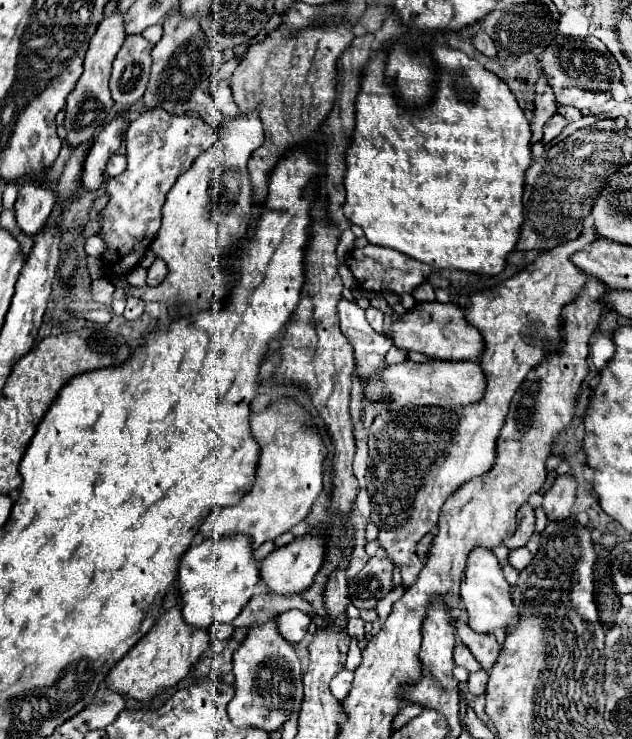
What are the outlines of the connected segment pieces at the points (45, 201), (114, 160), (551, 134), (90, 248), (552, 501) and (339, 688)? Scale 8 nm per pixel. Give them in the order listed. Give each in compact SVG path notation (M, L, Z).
M28 179L20 187L20 193L14 205L18 227L26 235L36 235L44 227L46 219L50 217L54 203L56 203L56 195L50 187Z
M116 153L108 159L108 165L106 165L106 175L108 177L114 177L114 175L120 175L122 171L126 169L126 157L122 153Z
M554 113L554 115L548 119L548 123L544 125L544 137L542 137L542 141L544 141L544 143L550 143L552 139L556 139L566 125L568 125L568 119L562 117L560 113Z
M93 235L86 240L84 250L89 256L102 259L107 250L107 244L100 235Z
M558 475L554 485L544 493L544 511L548 515L548 519L566 519L570 517L570 509L576 501L576 491L578 483L572 475Z
M344 669L342 673L338 673L338 675L332 679L330 689L332 689L332 695L334 695L338 701L342 701L342 699L348 695L348 689L352 687L352 677L354 677L354 673Z

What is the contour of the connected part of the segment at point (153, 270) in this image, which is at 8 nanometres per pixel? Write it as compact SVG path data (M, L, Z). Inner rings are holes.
M156 259L156 261L152 263L152 267L148 269L148 279L146 279L146 283L148 283L148 285L160 285L160 283L164 281L164 275L168 275L168 269L166 269L164 261Z

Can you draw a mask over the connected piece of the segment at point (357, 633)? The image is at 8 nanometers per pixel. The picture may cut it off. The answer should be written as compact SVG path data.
M358 617L358 619L350 619L348 625L346 625L346 629L348 629L348 635L350 635L350 637L364 639L364 621L362 621L360 617Z

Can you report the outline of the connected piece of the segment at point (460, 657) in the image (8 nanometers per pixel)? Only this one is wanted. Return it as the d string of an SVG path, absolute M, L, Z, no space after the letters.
M458 643L458 645L454 647L454 661L456 661L456 665L460 665L460 667L464 667L464 669L468 669L468 671L478 671L478 669L482 669L480 663L474 659L474 655L466 649L464 643Z

